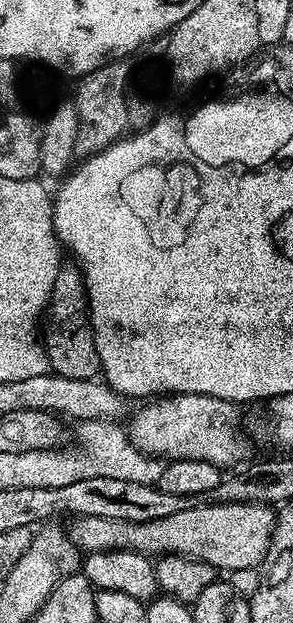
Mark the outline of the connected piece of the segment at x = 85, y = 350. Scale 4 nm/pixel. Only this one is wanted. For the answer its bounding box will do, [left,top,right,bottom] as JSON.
[40,265,102,379]

